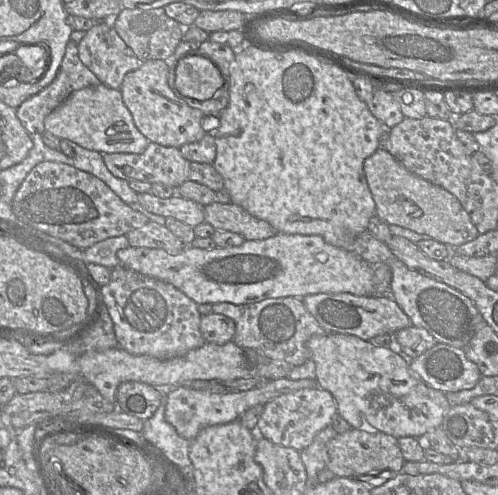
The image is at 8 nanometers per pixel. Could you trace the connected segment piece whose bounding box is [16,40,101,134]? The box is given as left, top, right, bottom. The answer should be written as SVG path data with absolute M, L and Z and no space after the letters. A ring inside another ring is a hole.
M68 41L60 69L54 80L43 90L26 99L16 108L16 116L29 134L43 134L45 132L44 119L58 108L73 92L88 86L97 86L100 80L81 62L77 44Z

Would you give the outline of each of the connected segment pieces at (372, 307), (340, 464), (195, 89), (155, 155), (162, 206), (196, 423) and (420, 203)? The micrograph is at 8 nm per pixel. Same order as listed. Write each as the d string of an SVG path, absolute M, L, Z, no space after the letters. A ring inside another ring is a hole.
M318 293L304 296L302 302L326 332L353 335L365 341L370 341L380 334L393 335L412 325L409 317L390 296L364 297L351 293Z
M355 429L337 434L327 444L326 468L336 477L356 478L382 470L399 473L405 463L395 437L377 430Z
M188 55L181 58L175 69L175 87L185 97L209 100L224 84L218 67L207 57Z
M150 142L141 154L104 153L103 161L117 178L144 181L177 189L188 180L187 161L179 149Z
M150 192L139 193L138 202L153 214L173 218L192 227L205 221L205 206L177 194L170 198L160 198Z
M288 377L260 381L253 389L237 393L212 393L179 385L167 389L164 417L180 436L193 440L205 427L238 420L246 410L256 405L264 405L272 399L292 391L315 387L318 387L316 380L290 380Z
M377 149L366 158L363 171L375 202L375 215L385 223L425 234L451 249L470 242L479 235L468 213L454 195L408 171L387 150Z

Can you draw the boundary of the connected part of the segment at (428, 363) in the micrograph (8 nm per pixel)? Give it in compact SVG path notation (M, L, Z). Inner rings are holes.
M438 342L420 356L409 360L409 368L428 386L443 393L472 389L482 377L477 365L466 357L463 349Z

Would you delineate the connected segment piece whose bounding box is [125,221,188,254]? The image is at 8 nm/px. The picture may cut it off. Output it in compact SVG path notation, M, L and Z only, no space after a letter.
M152 221L131 230L125 236L131 247L162 249L169 254L179 254L188 247L164 225Z

